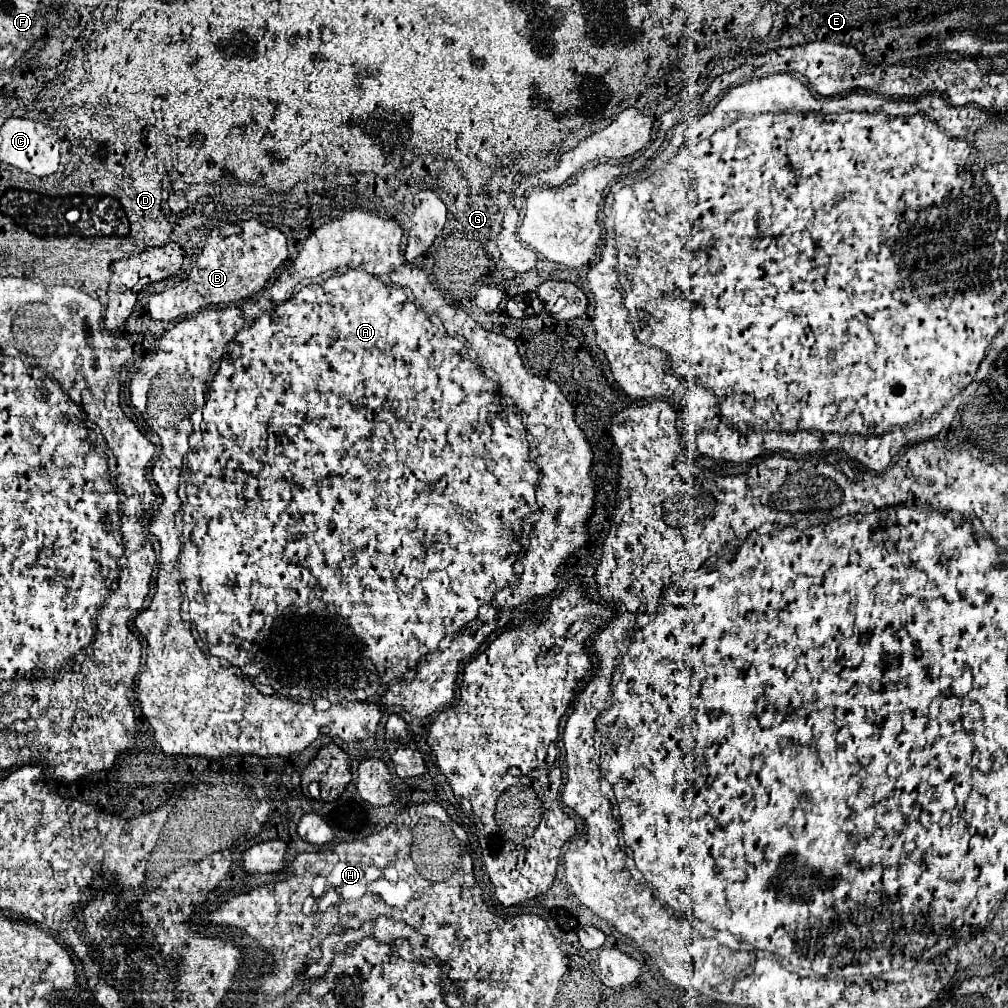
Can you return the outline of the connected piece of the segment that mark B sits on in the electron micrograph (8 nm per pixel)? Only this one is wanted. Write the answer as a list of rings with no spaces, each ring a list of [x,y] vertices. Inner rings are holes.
[[[242,220],[238,224],[214,228],[198,262],[184,262],[172,276],[174,284],[150,296],[150,314],[156,314],[156,320],[174,320],[178,316],[192,316],[208,306],[250,298],[264,288],[286,258],[286,236],[280,230],[260,224],[258,220]]]

